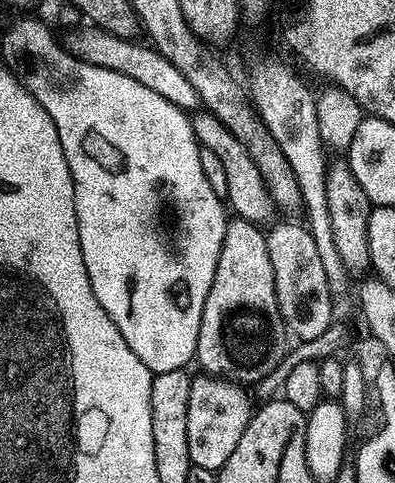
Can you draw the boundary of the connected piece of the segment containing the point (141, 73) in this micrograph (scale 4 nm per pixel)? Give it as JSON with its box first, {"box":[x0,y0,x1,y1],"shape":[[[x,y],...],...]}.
{"box":[67,27,200,113],"shape":[[[85,27],[76,30],[74,34],[76,35],[67,41],[68,51],[87,64],[113,69],[122,76],[133,77],[135,81],[140,81],[141,85],[152,89],[153,93],[160,94],[185,112],[193,113],[200,108],[199,94],[193,89],[193,85],[190,85],[185,75],[175,65],[165,60],[164,55],[154,47],[148,44],[139,45],[139,41],[135,39],[114,37],[108,31],[96,27]]]}

